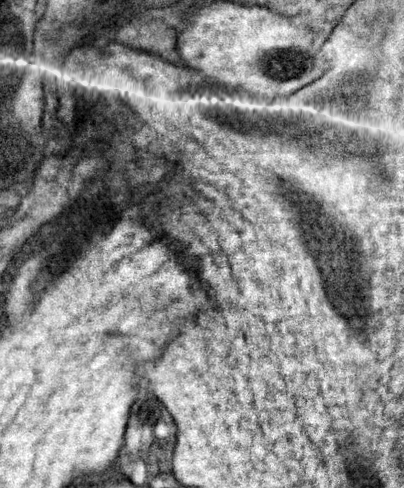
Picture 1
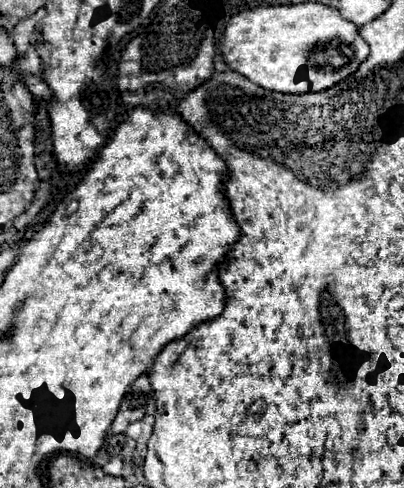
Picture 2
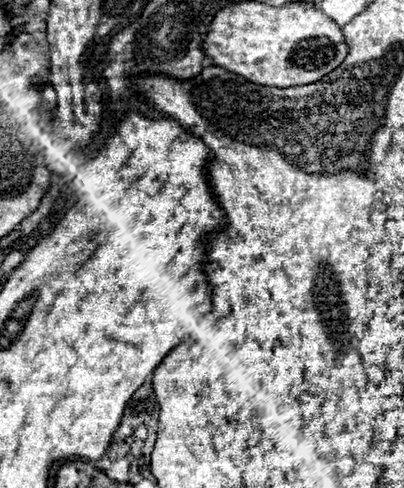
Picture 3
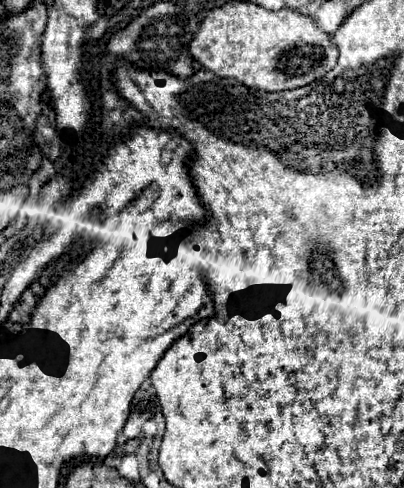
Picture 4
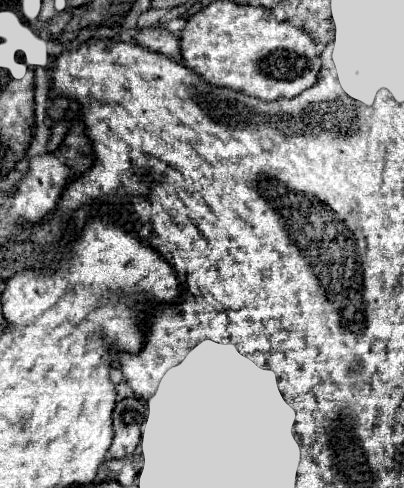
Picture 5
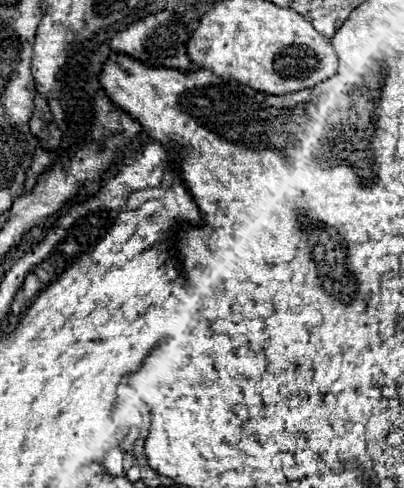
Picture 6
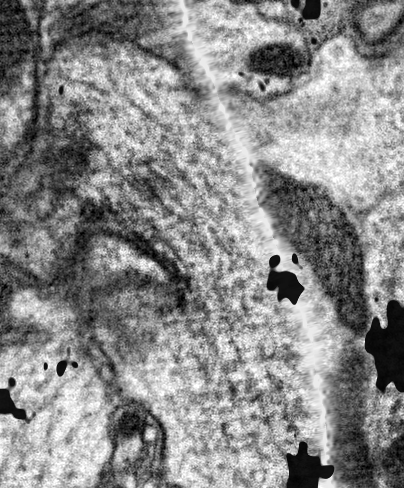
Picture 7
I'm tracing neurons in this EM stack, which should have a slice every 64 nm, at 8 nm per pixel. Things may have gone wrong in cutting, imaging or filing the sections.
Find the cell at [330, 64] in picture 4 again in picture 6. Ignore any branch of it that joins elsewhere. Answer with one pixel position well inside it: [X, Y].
[256, 40]

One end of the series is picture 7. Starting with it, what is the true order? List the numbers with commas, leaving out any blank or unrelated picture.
7, 5, 1, 6, 4, 3, 2

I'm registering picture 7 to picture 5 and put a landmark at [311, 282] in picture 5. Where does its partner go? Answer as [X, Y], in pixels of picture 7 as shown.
[308, 277]

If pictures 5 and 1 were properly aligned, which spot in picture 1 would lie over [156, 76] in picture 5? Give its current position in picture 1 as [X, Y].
[149, 75]

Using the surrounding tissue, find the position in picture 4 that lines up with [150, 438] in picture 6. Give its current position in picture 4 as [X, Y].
[166, 447]

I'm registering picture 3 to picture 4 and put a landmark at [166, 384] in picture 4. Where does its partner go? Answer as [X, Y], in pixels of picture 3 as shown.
[163, 389]

